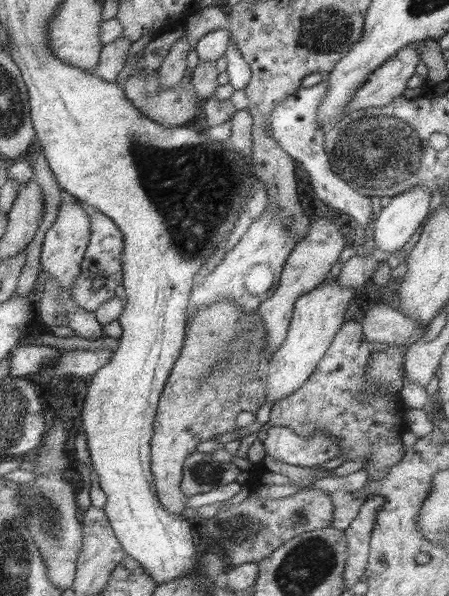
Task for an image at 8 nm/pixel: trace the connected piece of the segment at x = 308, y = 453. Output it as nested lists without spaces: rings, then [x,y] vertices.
[[[268,427],[263,447],[270,459],[295,466],[314,467],[340,455],[337,443],[325,433],[299,437],[288,427]]]

